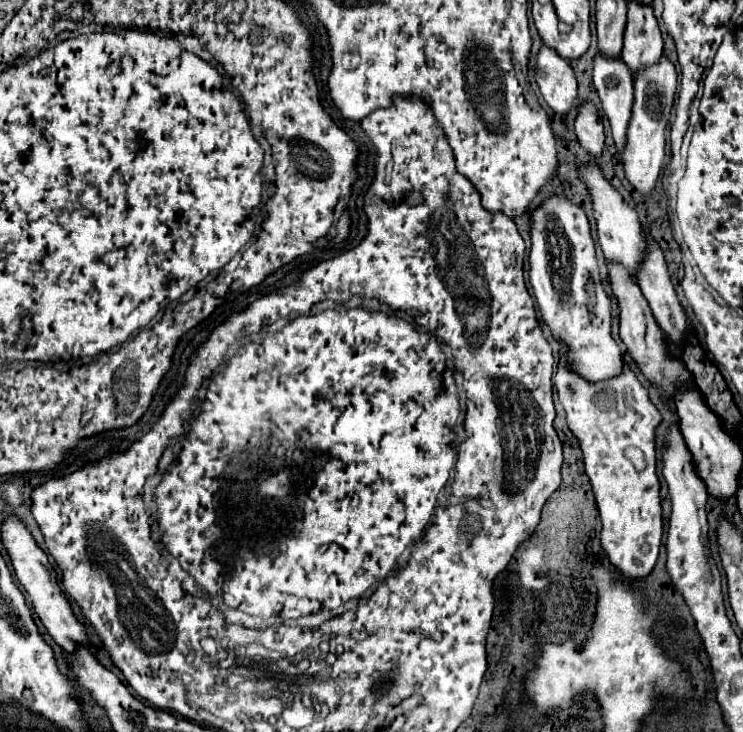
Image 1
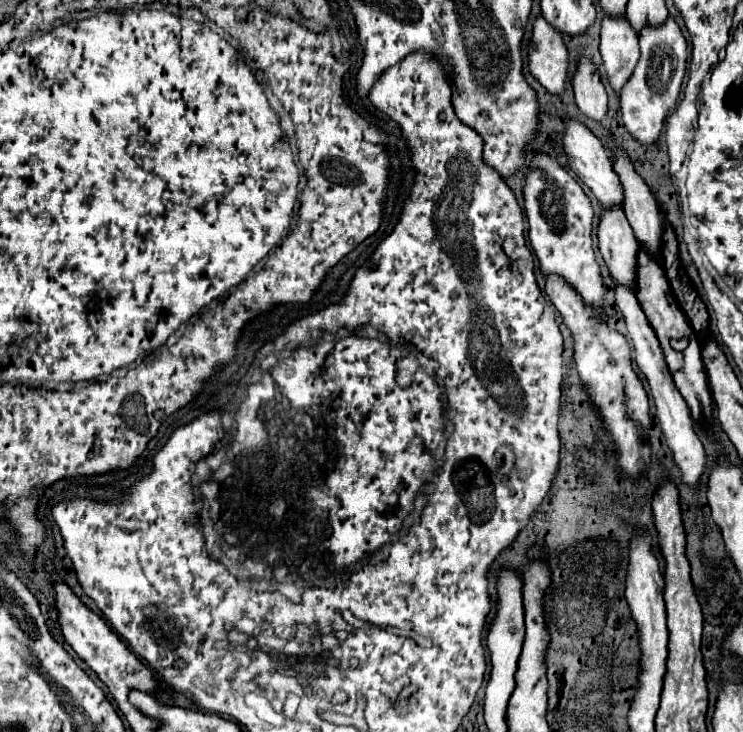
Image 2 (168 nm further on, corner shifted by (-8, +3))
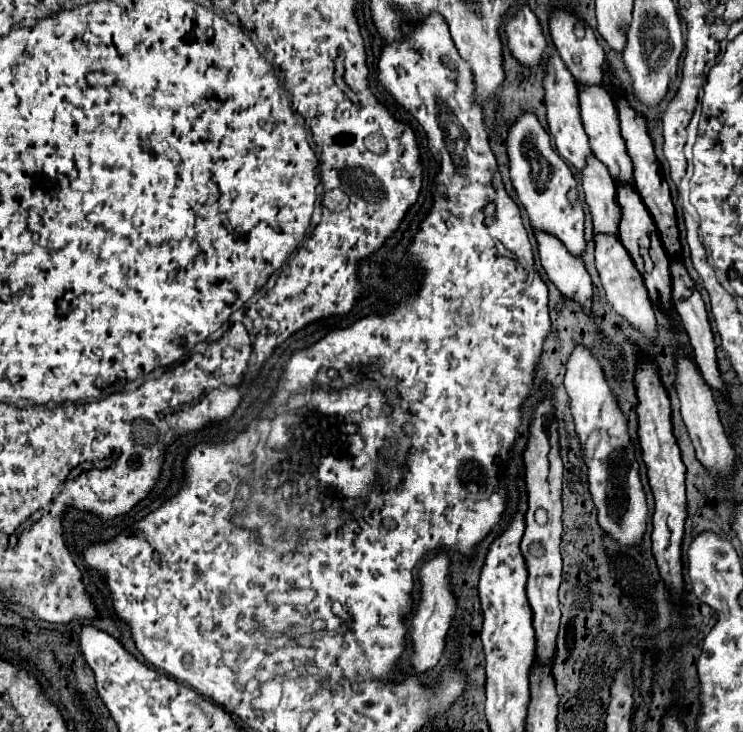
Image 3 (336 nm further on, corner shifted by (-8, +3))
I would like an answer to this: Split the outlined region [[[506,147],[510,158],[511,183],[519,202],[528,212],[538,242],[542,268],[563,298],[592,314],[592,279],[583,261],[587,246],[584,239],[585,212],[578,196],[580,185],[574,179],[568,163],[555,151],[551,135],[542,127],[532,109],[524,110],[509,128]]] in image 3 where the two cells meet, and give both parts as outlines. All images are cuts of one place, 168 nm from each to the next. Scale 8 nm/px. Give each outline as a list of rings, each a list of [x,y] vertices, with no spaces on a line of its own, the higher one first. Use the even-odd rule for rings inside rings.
[[[532,109],[524,110],[514,125],[509,128],[506,140],[510,158],[509,176],[518,200],[528,212],[534,232],[554,236],[576,259],[583,259],[586,251],[584,239],[584,208],[580,201],[580,190],[568,163],[558,155],[552,137],[542,127]]]
[[[535,232],[539,258],[550,283],[567,300],[592,314],[593,285],[583,259],[576,259],[554,236]]]

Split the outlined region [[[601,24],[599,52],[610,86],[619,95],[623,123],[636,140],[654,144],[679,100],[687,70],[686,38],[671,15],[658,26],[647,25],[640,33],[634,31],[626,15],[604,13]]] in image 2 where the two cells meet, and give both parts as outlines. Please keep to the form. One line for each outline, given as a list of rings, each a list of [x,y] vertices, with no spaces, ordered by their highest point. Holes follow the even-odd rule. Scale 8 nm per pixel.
[[[603,14],[600,28],[600,55],[603,65],[606,68],[607,79],[611,88],[621,95],[623,84],[630,78],[633,68],[638,63],[640,56],[639,33],[634,31],[634,27],[626,19],[626,15],[611,16]]]
[[[668,15],[658,26],[642,28],[639,33],[640,56],[630,78],[623,84],[619,102],[623,123],[628,132],[642,142],[654,144],[665,129],[665,121],[679,100],[687,68],[687,41],[678,24]]]

